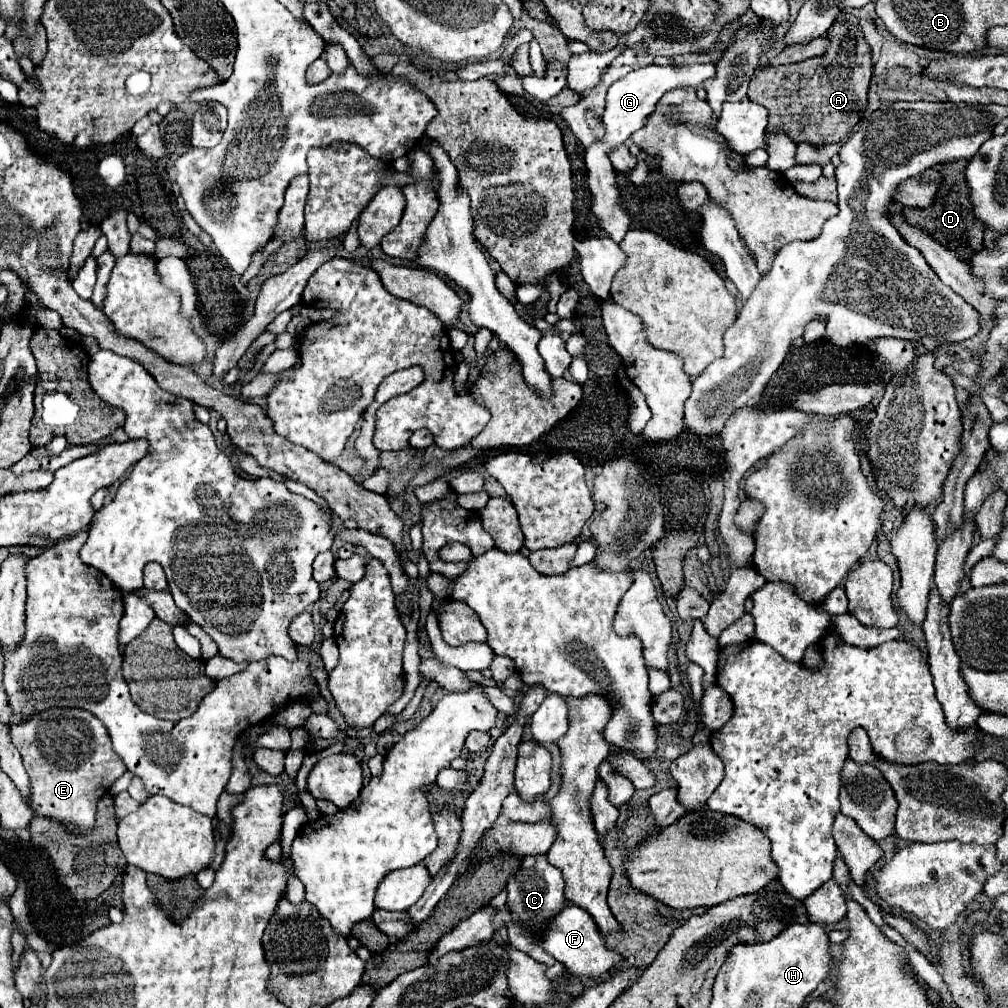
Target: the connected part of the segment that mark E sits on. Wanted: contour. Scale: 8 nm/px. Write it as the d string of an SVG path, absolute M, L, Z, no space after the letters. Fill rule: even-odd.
M49 709L11 727L11 741L23 757L31 781L31 809L57 821L73 837L95 827L97 801L127 771L111 749L105 725L85 709Z

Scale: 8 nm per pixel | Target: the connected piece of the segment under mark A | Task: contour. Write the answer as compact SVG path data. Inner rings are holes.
M835 21L833 27L827 31L829 47L821 57L805 59L793 65L779 65L779 67L761 67L753 73L753 81L749 83L749 101L763 105L769 111L769 125L767 133L783 131L795 143L813 143L813 145L829 145L847 139L853 127L863 119L867 107L867 91L873 75L873 63L869 55L869 45L865 43L861 29L857 23L851 21Z

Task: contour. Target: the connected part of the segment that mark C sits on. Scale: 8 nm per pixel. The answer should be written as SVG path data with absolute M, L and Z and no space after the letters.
M545 855L525 857L519 871L511 875L511 879L507 883L507 893L509 893L507 907L509 907L509 913L511 913L511 919L513 919L513 921L507 923L511 947L527 953L529 957L533 957L539 963L555 965L553 957L549 957L549 953L545 953L545 949L541 945L541 939L543 939L543 929L547 927L547 923L557 913L561 913L565 903L569 903L567 897L565 897L565 883L563 883L561 871L557 867L549 865Z

